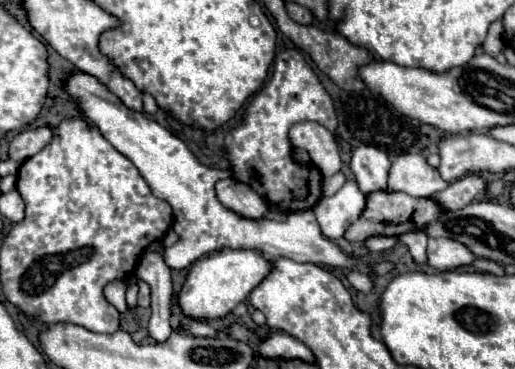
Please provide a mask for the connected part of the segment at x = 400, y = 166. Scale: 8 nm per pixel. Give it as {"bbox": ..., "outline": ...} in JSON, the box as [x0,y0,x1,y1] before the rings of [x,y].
{"bbox":[388,154,448,198],"outline":[[[402,154],[392,162],[388,192],[404,192],[414,198],[428,198],[446,186],[448,182],[440,178],[438,170],[418,154]]]}

